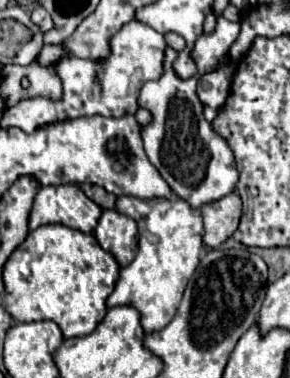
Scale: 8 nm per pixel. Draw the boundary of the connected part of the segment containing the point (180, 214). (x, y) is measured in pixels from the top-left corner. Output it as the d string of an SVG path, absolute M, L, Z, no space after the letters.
M119 196L117 210L133 220L139 226L139 250L135 260L121 268L119 280L113 294L107 298L107 306L131 304L141 312L143 330L161 330L171 322L175 310L183 298L185 286L199 266L199 254L203 248L203 218L189 206L187 200L169 200L169 198L151 198L141 200L135 196Z

